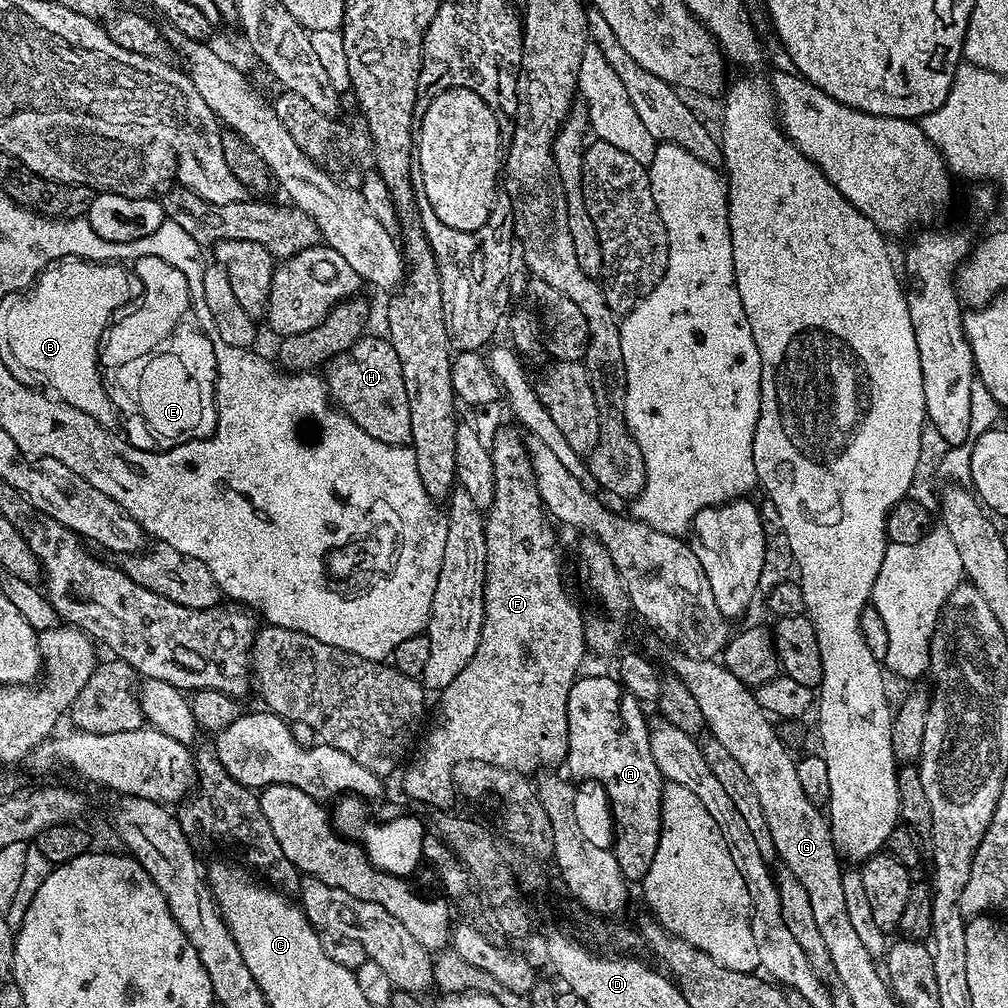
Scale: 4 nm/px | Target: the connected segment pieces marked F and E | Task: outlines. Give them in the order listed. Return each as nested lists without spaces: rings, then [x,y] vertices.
[[[500,428],[496,432],[496,437],[490,440],[490,451],[494,462],[494,502],[486,510],[484,522],[484,533],[486,534],[486,578],[484,579],[484,621],[482,622],[482,634],[478,642],[478,650],[474,650],[474,658],[466,662],[462,669],[462,674],[450,682],[450,686],[439,689],[440,709],[436,712],[436,725],[428,732],[428,737],[424,740],[424,753],[409,766],[404,772],[404,792],[412,800],[424,804],[428,799],[432,799],[436,804],[444,804],[454,793],[452,783],[452,767],[460,763],[461,760],[481,760],[494,766],[512,768],[515,772],[532,774],[532,771],[541,764],[544,770],[548,770],[551,764],[563,765],[568,759],[568,699],[570,698],[570,685],[568,680],[564,680],[564,648],[548,648],[548,644],[532,644],[532,624],[540,628],[560,628],[564,632],[564,620],[572,620],[572,608],[577,604],[573,600],[570,604],[564,604],[564,594],[567,592],[566,582],[560,577],[560,552],[556,549],[556,532],[553,521],[550,519],[538,494],[536,485],[536,475],[532,469],[532,463],[528,457],[528,445],[525,437],[519,436],[512,428]]]
[[[140,256],[134,271],[144,297],[133,312],[125,311],[107,329],[100,346],[104,389],[122,417],[122,428],[128,431],[127,443],[135,448],[163,450],[191,440],[207,440],[216,429],[216,355],[213,337],[200,329],[201,317],[192,304],[186,274],[153,256]]]

